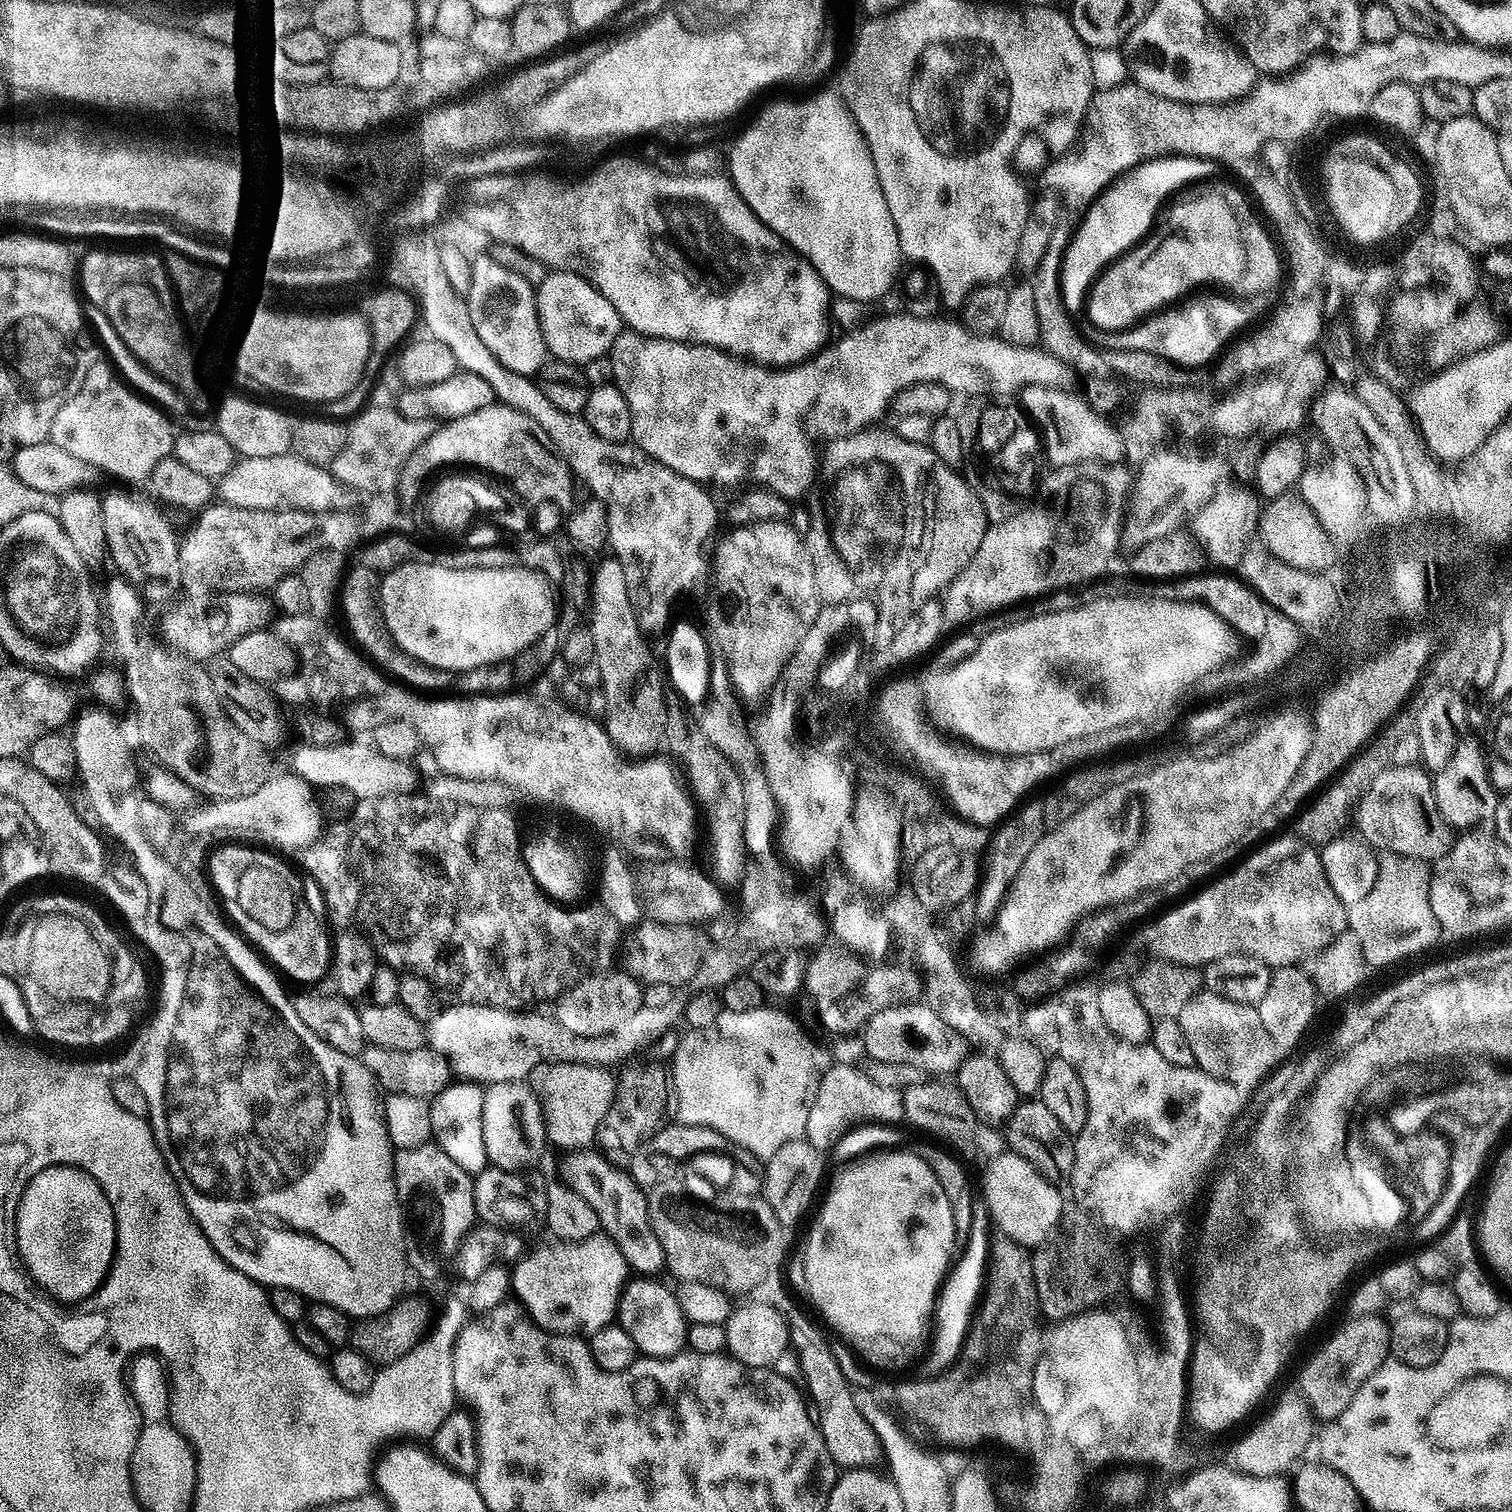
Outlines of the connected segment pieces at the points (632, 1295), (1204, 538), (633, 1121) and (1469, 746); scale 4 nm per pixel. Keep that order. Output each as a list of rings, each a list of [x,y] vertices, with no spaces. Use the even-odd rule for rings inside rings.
[[[632,1278],[620,1292],[616,1320],[630,1338],[634,1338],[637,1353],[644,1358],[664,1360],[685,1351],[689,1322],[678,1306],[678,1298],[671,1287],[659,1284],[656,1278]],[[636,1279],[636,1280],[635,1280]]]
[[[1225,487],[1223,490],[1217,491],[1212,500],[1206,502],[1206,506],[1202,506],[1192,515],[1190,521],[1192,537],[1204,549],[1205,557],[1211,563],[1213,560],[1217,564],[1213,565],[1220,570],[1239,569],[1242,554],[1250,547],[1257,535],[1262,511],[1261,505],[1259,503],[1256,505],[1257,497],[1255,495],[1252,497],[1245,487],[1233,487],[1228,489]]]
[[[638,1068],[619,1073],[616,1082],[616,1093],[610,1102],[610,1110],[606,1110],[606,1118],[602,1118],[602,1126],[598,1130],[596,1140],[609,1160],[617,1166],[624,1166],[631,1161],[633,1152],[665,1127],[664,1115],[670,1112],[670,1076],[660,1068]]]
[[[1471,738],[1460,741],[1459,750],[1450,763],[1435,773],[1436,801],[1442,818],[1453,830],[1476,830],[1487,822],[1495,821],[1496,807],[1501,802],[1496,788],[1488,777],[1488,761],[1485,753]]]

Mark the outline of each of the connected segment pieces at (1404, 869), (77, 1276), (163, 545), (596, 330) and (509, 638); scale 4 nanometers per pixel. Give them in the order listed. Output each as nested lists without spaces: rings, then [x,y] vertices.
[[[1393,852],[1380,856],[1378,866],[1378,882],[1374,890],[1362,898],[1362,902],[1351,905],[1347,909],[1348,928],[1362,941],[1362,954],[1366,954],[1369,969],[1384,968],[1387,964],[1396,964],[1407,956],[1416,956],[1424,952],[1436,939],[1442,936],[1440,923],[1434,918],[1434,910],[1430,910],[1430,884],[1432,874],[1429,865],[1423,860],[1415,860],[1409,856],[1399,856]]]
[[[74,1162],[55,1164],[38,1174],[34,1174],[34,1178],[30,1178],[30,1182],[22,1190],[22,1198],[18,1199],[17,1204],[15,1204],[14,1212],[15,1214],[9,1224],[11,1248],[14,1263],[17,1264],[17,1269],[24,1277],[28,1288],[34,1289],[39,1299],[45,1299],[49,1305],[52,1305],[52,1308],[64,1311],[65,1315],[77,1311],[78,1306],[82,1306],[86,1302],[86,1298],[90,1298],[100,1288],[112,1265],[112,1259],[116,1256],[116,1223],[114,1222],[113,1208],[110,1206],[104,1192],[101,1191],[100,1184],[90,1174],[86,1174],[82,1170],[82,1166],[77,1166]]]
[[[116,486],[113,492],[104,492],[100,505],[102,506],[102,518],[104,519],[104,538],[107,545],[116,553],[117,560],[124,566],[123,571],[127,577],[143,592],[149,601],[168,600],[177,591],[181,591],[180,583],[180,542],[181,537],[176,536],[172,524],[168,521],[169,513],[155,499],[147,500],[139,496],[139,491],[129,490],[124,486]]]
[[[549,271],[536,288],[536,305],[549,353],[566,364],[583,366],[594,358],[609,355],[622,331],[618,310],[614,310],[596,285],[573,272]]]
[[[402,564],[392,571],[385,571],[380,581],[379,606],[380,614],[383,616],[383,622],[393,642],[398,645],[406,654],[426,662],[430,666],[439,668],[441,671],[452,671],[457,674],[460,671],[470,670],[472,667],[480,667],[483,664],[500,664],[501,662],[511,661],[511,656],[516,656],[519,652],[524,652],[533,647],[540,636],[548,628],[557,623],[558,603],[556,596],[552,593],[553,581],[536,571],[534,568],[521,566],[519,568],[508,569],[472,569],[458,570],[450,569],[447,566],[438,564]]]

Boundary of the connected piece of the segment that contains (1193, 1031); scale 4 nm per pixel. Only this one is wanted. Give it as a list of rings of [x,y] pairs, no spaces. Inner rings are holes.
[[[1202,990],[1182,1010],[1179,1022],[1194,1049],[1196,1067],[1241,1090],[1255,1090],[1278,1064],[1274,1038],[1262,1026],[1262,1014],[1254,1004],[1230,1002],[1216,992]]]

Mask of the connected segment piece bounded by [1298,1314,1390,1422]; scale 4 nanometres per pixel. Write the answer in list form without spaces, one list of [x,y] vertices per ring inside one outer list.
[[[1376,1314],[1354,1316],[1351,1327],[1338,1330],[1329,1335],[1329,1340],[1313,1354],[1308,1365],[1300,1372],[1300,1386],[1298,1392],[1311,1409],[1313,1417],[1327,1422],[1336,1419],[1336,1416],[1350,1406],[1354,1394],[1382,1366],[1382,1362],[1390,1356],[1390,1324],[1389,1321],[1379,1320]]]

